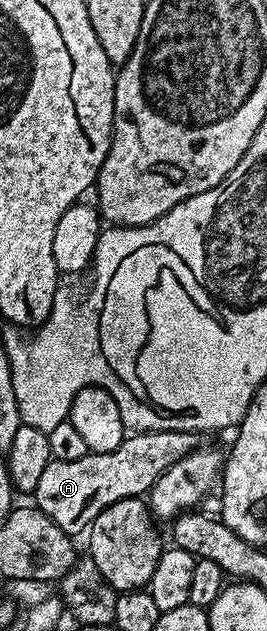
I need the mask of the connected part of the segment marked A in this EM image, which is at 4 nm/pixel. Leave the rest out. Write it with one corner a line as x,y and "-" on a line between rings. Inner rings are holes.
141,431
129,434
113,452
89,454
78,461
58,461
53,459
46,465
42,477
38,481
38,489
34,493
35,506
40,508
58,529
67,531
69,535
76,537
78,533
87,532
92,522
110,505
114,505
123,499
135,499
144,497
151,492
152,487
178,461
182,461
197,447
201,446
202,439
199,439
196,431

